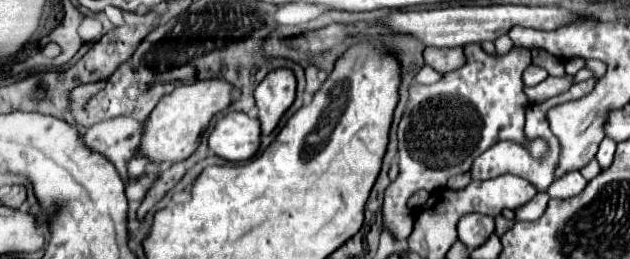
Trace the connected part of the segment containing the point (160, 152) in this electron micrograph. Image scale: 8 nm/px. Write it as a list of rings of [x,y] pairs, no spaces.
[[[209,79],[209,81],[177,87],[173,93],[165,95],[147,117],[145,129],[135,153],[147,159],[149,163],[165,163],[165,161],[179,163],[187,159],[199,147],[201,133],[207,129],[211,117],[223,111],[231,101],[233,101],[231,85],[221,79]]]

